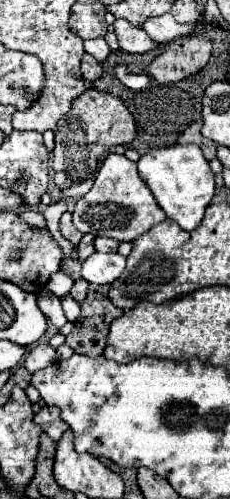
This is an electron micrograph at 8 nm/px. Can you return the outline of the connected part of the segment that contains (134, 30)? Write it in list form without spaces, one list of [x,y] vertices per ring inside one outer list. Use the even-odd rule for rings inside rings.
[[[117,19],[113,25],[113,31],[119,39],[119,47],[127,53],[147,53],[157,47],[157,43],[153,43],[143,29],[131,25],[125,19]]]

